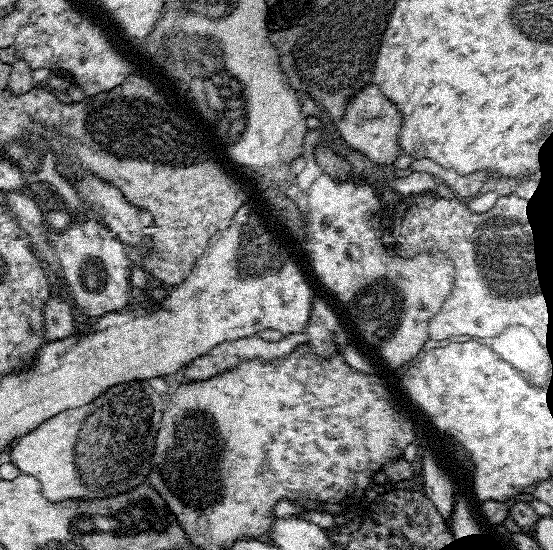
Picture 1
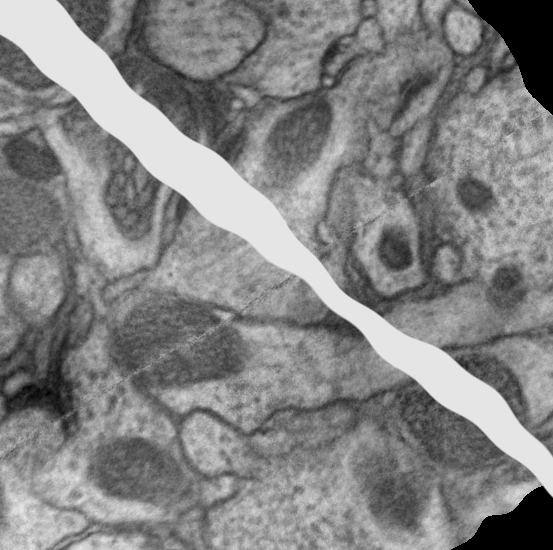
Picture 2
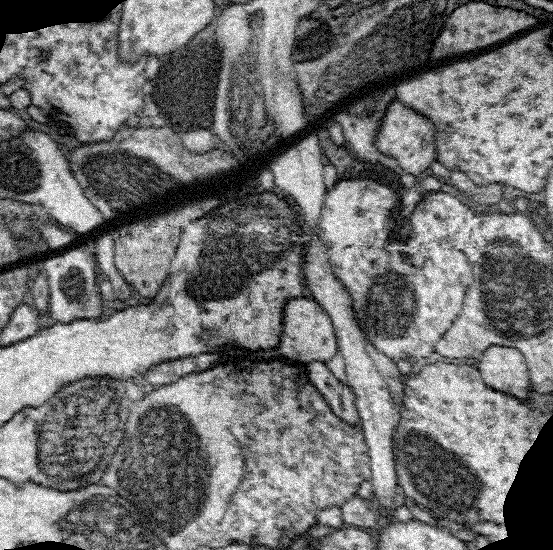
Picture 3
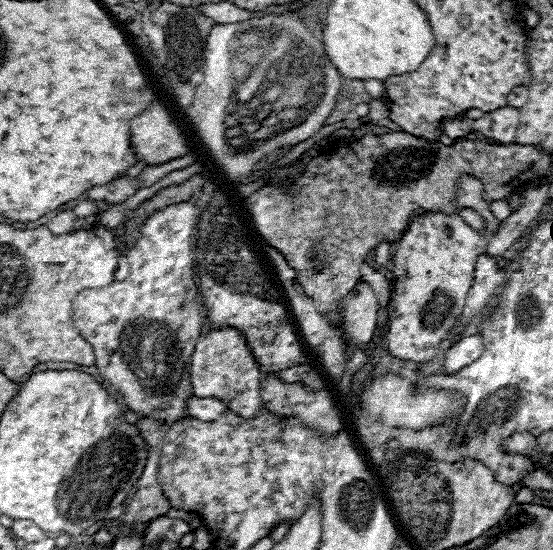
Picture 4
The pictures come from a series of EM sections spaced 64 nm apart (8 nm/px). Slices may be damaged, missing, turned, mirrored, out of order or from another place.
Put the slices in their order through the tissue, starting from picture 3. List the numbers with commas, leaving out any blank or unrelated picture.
3, 1, 2, 4

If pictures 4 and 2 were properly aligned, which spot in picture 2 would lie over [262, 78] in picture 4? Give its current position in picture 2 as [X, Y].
[111, 153]

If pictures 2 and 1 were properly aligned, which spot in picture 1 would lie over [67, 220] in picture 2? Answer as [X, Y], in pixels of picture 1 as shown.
[297, 77]

